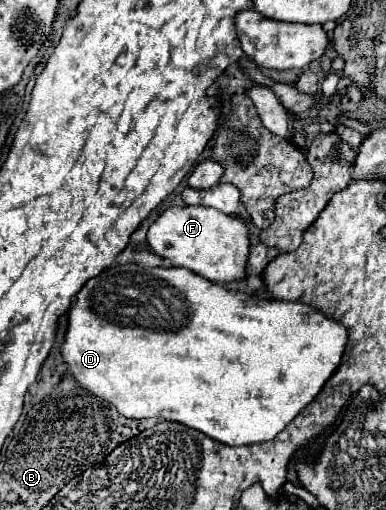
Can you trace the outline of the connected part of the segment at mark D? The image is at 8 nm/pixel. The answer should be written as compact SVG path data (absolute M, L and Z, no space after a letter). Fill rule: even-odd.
M113 266L89 280L69 308L69 328L61 354L73 378L91 394L111 402L127 418L163 418L191 426L227 444L273 440L337 370L347 344L347 328L303 302L259 300L227 290L185 268Z

